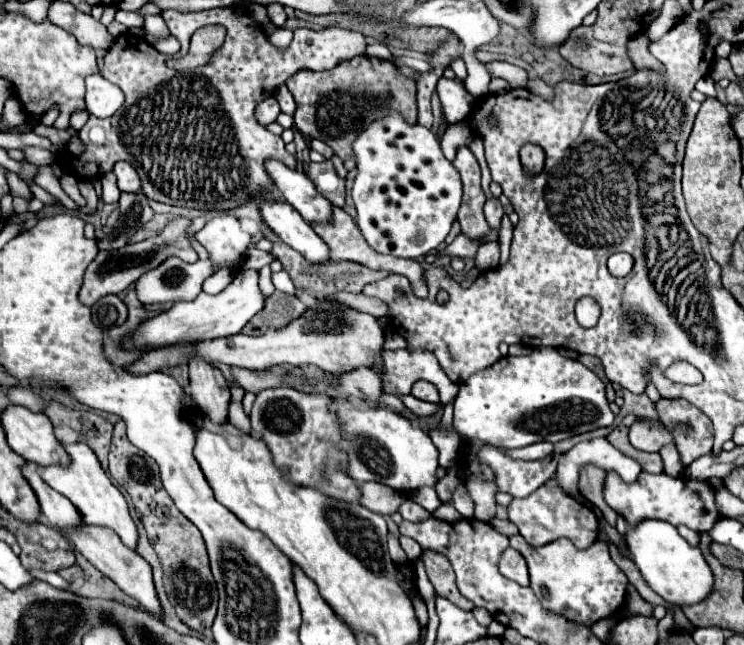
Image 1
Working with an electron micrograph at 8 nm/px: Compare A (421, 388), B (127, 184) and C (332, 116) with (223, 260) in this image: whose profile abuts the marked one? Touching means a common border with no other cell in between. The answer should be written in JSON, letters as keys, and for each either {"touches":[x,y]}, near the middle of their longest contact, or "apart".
{"A":"apart","B":"apart","C":"apart"}

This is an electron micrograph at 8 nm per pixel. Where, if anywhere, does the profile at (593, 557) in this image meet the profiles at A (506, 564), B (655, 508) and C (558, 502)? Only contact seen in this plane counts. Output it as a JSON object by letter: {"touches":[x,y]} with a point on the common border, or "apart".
{"A":{"touches":[524,560]},"B":"apart","C":{"touches":[555,540]}}

